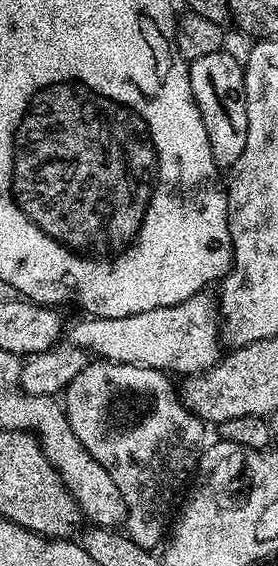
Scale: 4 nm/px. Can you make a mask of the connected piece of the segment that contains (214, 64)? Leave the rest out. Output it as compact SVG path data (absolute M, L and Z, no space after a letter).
M220 50L190 61L187 70L193 98L205 122L205 134L209 134L209 150L213 150L215 165L220 170L230 169L241 158L241 150L245 150L247 99L243 89L243 69L240 61Z

